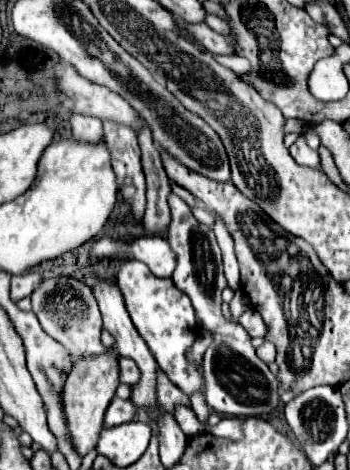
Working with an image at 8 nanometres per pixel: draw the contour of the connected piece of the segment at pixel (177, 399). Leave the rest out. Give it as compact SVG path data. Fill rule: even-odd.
M157 369L157 405L161 411L169 411L173 413L177 405L185 405L189 407L191 401L185 393L181 393L181 389L177 389L161 369Z

